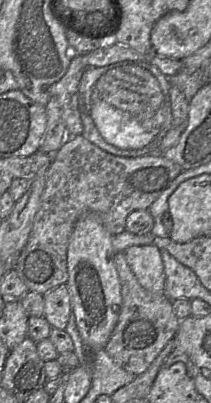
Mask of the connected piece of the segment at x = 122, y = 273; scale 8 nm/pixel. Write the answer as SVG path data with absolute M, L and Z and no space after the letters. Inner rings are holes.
M124 252L115 254L114 263L120 280L122 303L117 324L104 350L119 367L138 376L148 369L168 341L174 339L180 320L173 312L170 299L140 285Z

